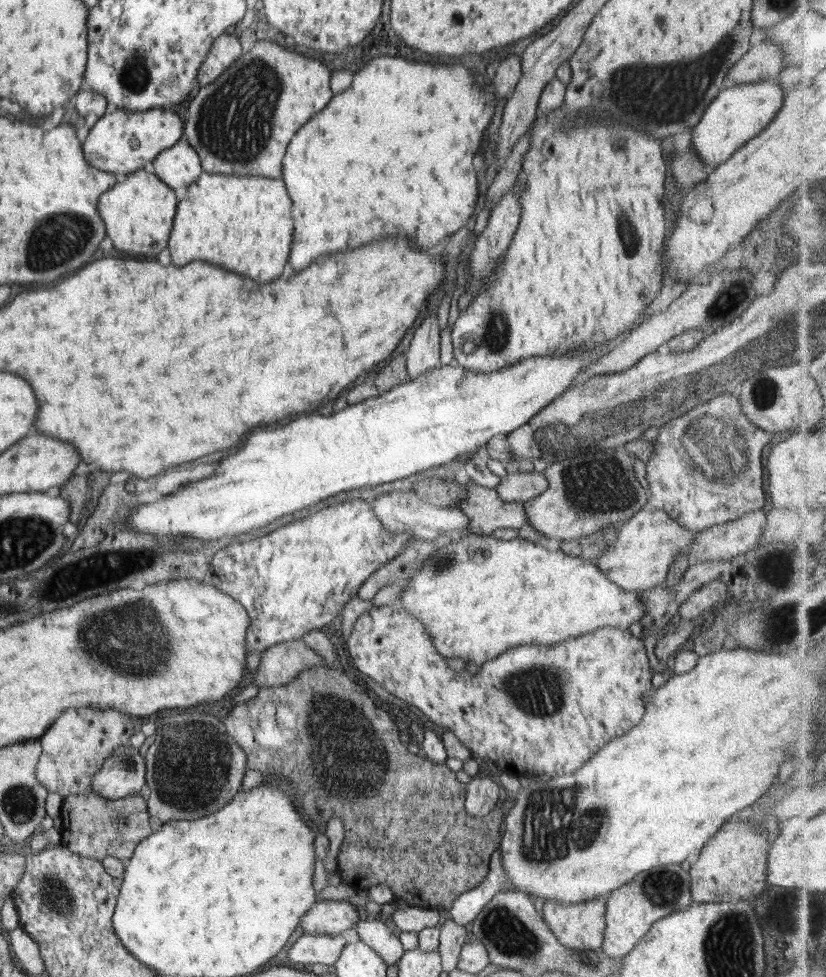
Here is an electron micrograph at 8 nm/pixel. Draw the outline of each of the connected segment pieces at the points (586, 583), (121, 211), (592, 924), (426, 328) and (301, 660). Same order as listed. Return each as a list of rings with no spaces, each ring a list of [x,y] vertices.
[[[474,532],[444,540],[441,546],[423,562],[422,569],[407,581],[407,587],[398,604],[402,610],[414,615],[425,624],[423,627],[429,632],[431,639],[435,642],[437,651],[444,657],[444,660],[450,659],[451,656],[459,656],[462,657],[461,659],[466,664],[475,663],[476,666],[484,665],[485,662],[494,660],[500,653],[524,644],[558,644],[562,640],[578,638],[587,632],[595,632],[605,626],[626,630],[635,622],[640,622],[641,618],[647,613],[647,606],[642,600],[642,592],[628,592],[621,586],[614,584],[605,576],[601,568],[597,567],[595,559],[586,556],[573,557],[560,549],[554,550],[554,552],[548,551],[546,547],[538,546],[534,542],[519,539],[518,537],[501,541],[492,535],[475,534]]]
[[[142,168],[128,174],[124,182],[100,196],[98,214],[106,226],[106,234],[114,242],[114,248],[136,255],[154,256],[167,248],[178,202],[177,192]]]
[[[606,896],[577,903],[561,903],[552,899],[544,903],[542,916],[564,948],[596,951],[604,941],[606,905]]]
[[[430,310],[430,316],[424,318],[405,351],[409,380],[414,380],[441,364],[441,331],[436,313],[436,310]]]
[[[302,639],[275,644],[262,653],[260,665],[250,685],[259,689],[286,685],[304,669],[326,665],[323,656]]]

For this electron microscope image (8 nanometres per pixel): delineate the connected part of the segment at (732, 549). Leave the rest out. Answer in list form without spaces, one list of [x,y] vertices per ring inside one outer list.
[[[758,509],[726,524],[696,531],[688,552],[690,562],[727,560],[759,548],[769,515],[771,513]]]

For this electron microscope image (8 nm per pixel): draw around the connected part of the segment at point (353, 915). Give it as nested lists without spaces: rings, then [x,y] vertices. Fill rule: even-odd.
[[[324,900],[315,902],[301,918],[304,934],[342,934],[360,920],[360,912],[348,901]]]

